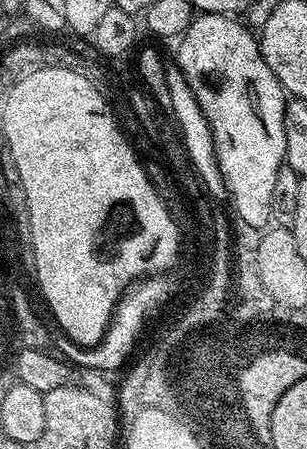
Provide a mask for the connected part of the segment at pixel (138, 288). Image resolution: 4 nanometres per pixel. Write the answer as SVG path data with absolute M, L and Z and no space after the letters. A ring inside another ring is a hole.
M161 272L158 274L148 275L138 279L121 294L117 301L116 308L113 310L112 320L109 321L105 329L105 337L95 347L79 347L76 343L67 341L67 356L76 364L76 367L95 368L101 360L105 359L105 366L109 370L117 368L122 369L130 359L135 347L138 345L142 334L146 331L143 327L143 320L147 314L151 314L161 302L168 301L172 303L174 298L180 293L183 284L174 280L174 275Z

